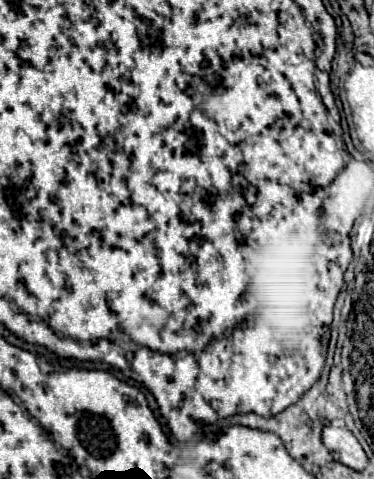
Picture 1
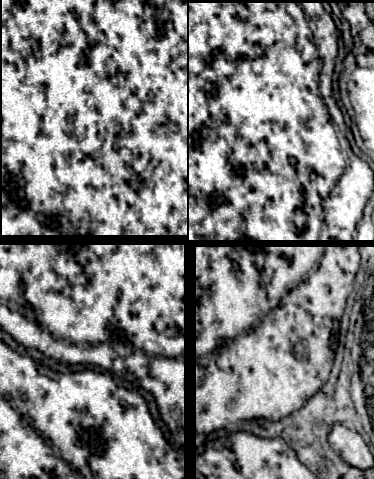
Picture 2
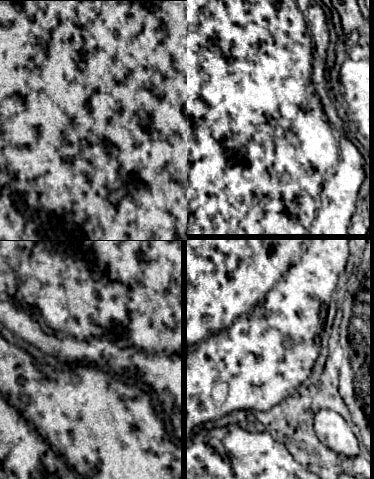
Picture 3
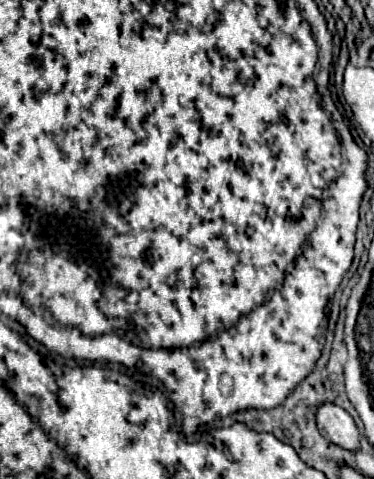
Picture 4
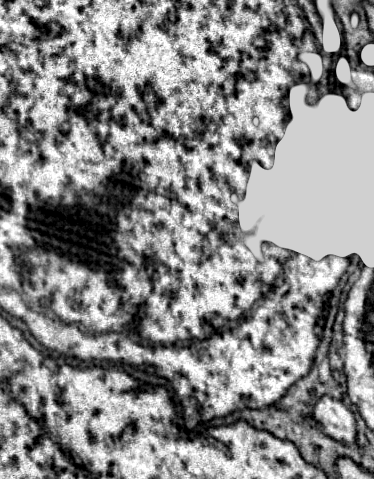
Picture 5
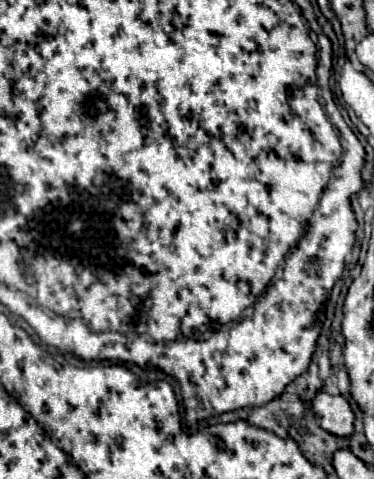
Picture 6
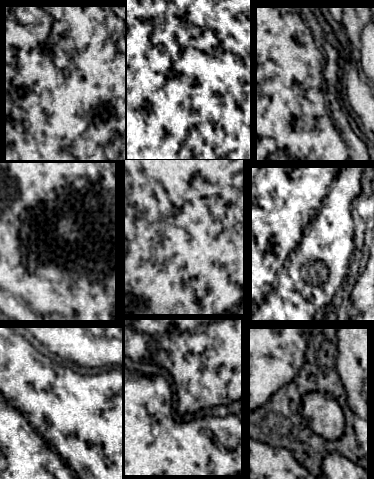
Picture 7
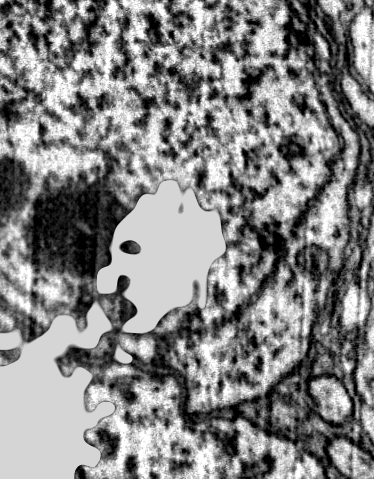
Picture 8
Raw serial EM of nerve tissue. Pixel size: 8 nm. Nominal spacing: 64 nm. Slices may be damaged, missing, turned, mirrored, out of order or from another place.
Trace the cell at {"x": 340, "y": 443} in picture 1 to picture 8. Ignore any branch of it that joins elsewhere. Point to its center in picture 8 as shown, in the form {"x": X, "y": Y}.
{"x": 332, "y": 400}

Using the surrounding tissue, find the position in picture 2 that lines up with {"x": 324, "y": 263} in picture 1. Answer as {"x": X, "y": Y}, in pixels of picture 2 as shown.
{"x": 333, "y": 270}

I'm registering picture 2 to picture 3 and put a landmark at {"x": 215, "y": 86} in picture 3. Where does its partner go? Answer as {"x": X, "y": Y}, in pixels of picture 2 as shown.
{"x": 222, "y": 94}

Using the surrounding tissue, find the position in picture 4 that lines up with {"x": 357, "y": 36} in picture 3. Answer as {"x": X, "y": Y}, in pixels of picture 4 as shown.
{"x": 362, "y": 42}

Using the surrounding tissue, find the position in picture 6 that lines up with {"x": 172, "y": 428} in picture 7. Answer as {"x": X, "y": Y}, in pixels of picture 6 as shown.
{"x": 180, "y": 432}

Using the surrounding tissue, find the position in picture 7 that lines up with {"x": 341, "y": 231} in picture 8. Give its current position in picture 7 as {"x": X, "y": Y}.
{"x": 343, "y": 239}

